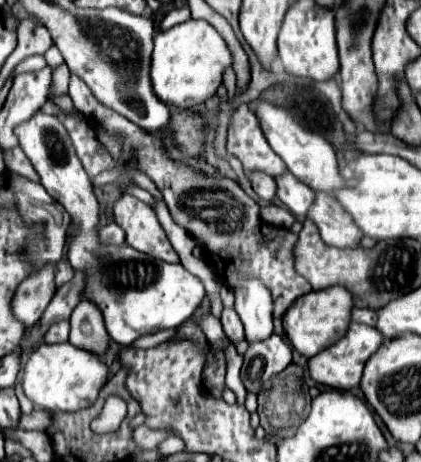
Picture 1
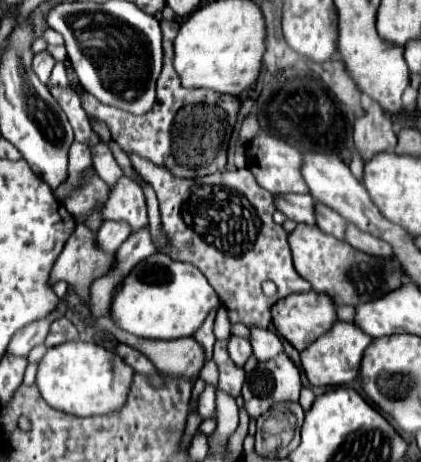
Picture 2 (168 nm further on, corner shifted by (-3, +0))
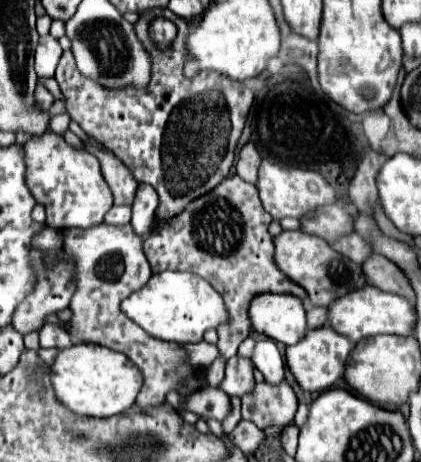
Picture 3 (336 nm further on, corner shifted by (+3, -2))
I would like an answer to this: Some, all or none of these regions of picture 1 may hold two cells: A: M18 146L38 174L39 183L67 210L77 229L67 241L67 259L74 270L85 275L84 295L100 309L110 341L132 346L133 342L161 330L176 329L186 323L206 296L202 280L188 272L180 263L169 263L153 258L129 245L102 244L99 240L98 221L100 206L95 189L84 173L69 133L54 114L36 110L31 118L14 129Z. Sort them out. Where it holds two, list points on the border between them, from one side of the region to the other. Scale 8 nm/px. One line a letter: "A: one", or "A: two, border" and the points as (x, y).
A: one

